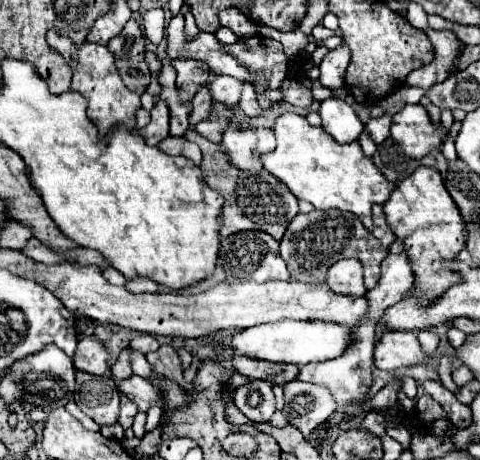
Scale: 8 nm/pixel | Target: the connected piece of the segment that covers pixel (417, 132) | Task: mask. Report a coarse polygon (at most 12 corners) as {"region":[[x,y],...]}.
{"region":[[423,105],[393,117],[391,137],[413,159],[441,151],[447,129]]}

